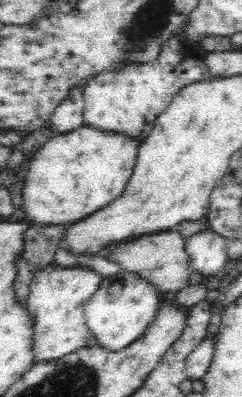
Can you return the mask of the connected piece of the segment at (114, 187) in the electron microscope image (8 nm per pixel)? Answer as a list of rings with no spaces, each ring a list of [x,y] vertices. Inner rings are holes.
[[[86,122],[76,126],[76,129],[52,136],[32,155],[21,190],[24,197],[24,205],[21,208],[31,219],[29,225],[80,221],[112,203],[124,193],[136,165],[141,142],[142,139],[130,134],[96,129]]]

